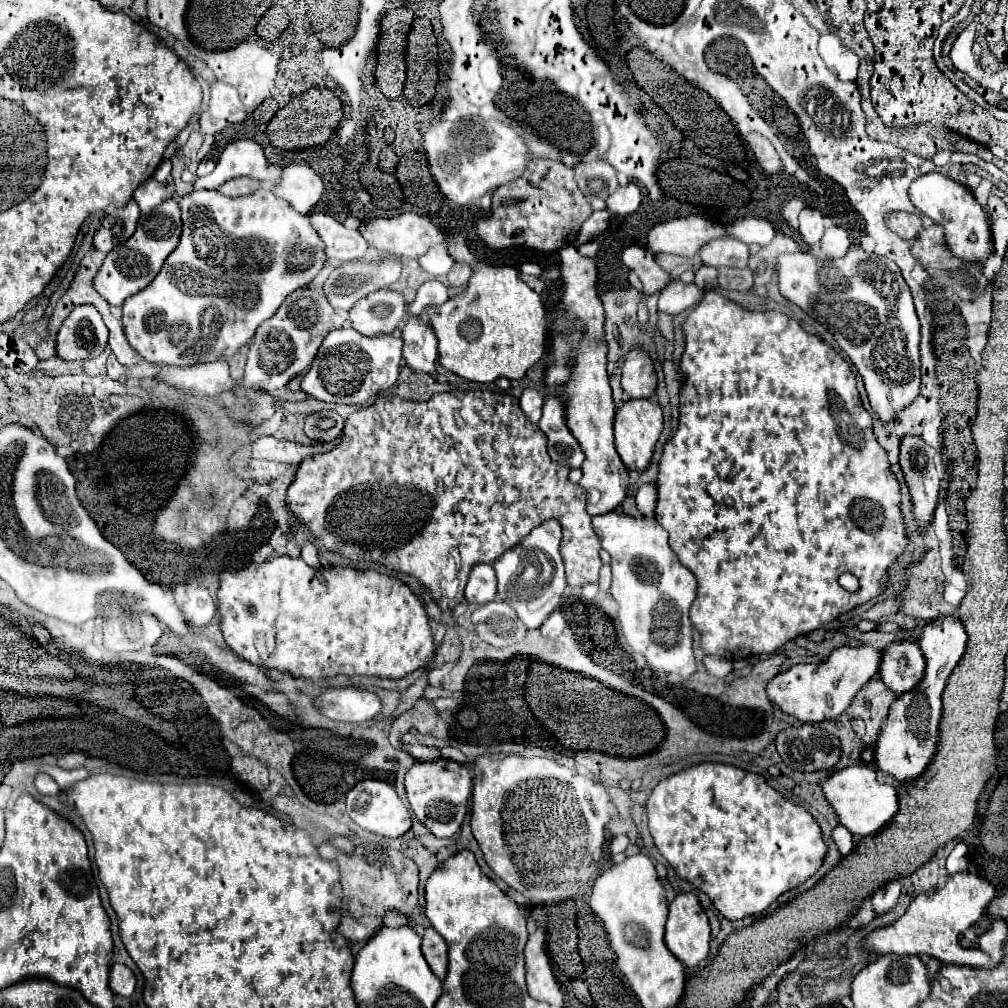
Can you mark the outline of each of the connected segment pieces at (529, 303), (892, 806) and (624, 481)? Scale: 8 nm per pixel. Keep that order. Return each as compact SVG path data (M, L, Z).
M462 234L448 236L444 240L444 244L446 244L448 254L456 262L480 262L480 270L476 264L472 264L476 270L470 278L466 292L450 298L442 306L428 306L426 308L430 328L434 330L434 334L438 338L440 364L446 370L450 370L466 380L474 380L474 382L494 382L500 376L506 376L508 380L520 380L530 366L534 366L536 362L542 360L542 356L546 352L546 312L544 312L544 304L542 304L540 294L536 294L524 280L520 280L516 268L490 266L484 260L476 258L472 254L472 250L468 248Z
M848 766L844 770L836 770L820 784L820 788L824 792L826 802L834 810L838 822L858 836L876 834L892 820L898 810L896 788L890 784L878 784L876 772L866 766Z
M566 246L560 250L562 260L562 280L564 280L564 296L558 308L560 318L554 324L562 324L562 336L570 334L568 328L574 324L584 324L582 338L578 340L578 348L574 350L574 358L570 362L570 380L560 388L560 400L566 412L566 426L572 436L578 440L580 450L586 460L582 462L582 480L578 482L586 494L586 510L590 516L606 514L614 510L628 492L628 470L622 464L620 456L614 448L614 414L616 404L612 398L610 378L608 378L608 342L604 332L604 306L596 292L596 264L592 258L582 258L574 246Z

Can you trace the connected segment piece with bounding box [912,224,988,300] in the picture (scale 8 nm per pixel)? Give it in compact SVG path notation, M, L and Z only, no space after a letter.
M928 226L928 228L922 228L916 236L916 242L912 246L912 256L916 260L922 262L924 270L934 276L936 280L940 280L942 284L950 286L956 296L960 296L962 300L976 300L988 286L988 278L982 274L982 268L978 268L978 264L970 264L970 262L964 262L956 256L950 254L950 250L946 248L946 242L944 242L944 232L942 232L942 226Z

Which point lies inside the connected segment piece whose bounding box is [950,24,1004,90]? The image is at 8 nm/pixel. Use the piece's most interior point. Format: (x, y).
(961, 55)

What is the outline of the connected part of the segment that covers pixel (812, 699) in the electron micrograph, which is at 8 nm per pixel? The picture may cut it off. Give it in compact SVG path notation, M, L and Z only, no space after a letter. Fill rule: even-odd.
M840 646L830 652L830 656L814 666L814 664L796 664L786 672L776 674L766 684L766 694L772 704L776 704L784 714L794 716L800 722L824 722L838 718L854 700L858 690L878 672L880 650L872 646L852 648Z

